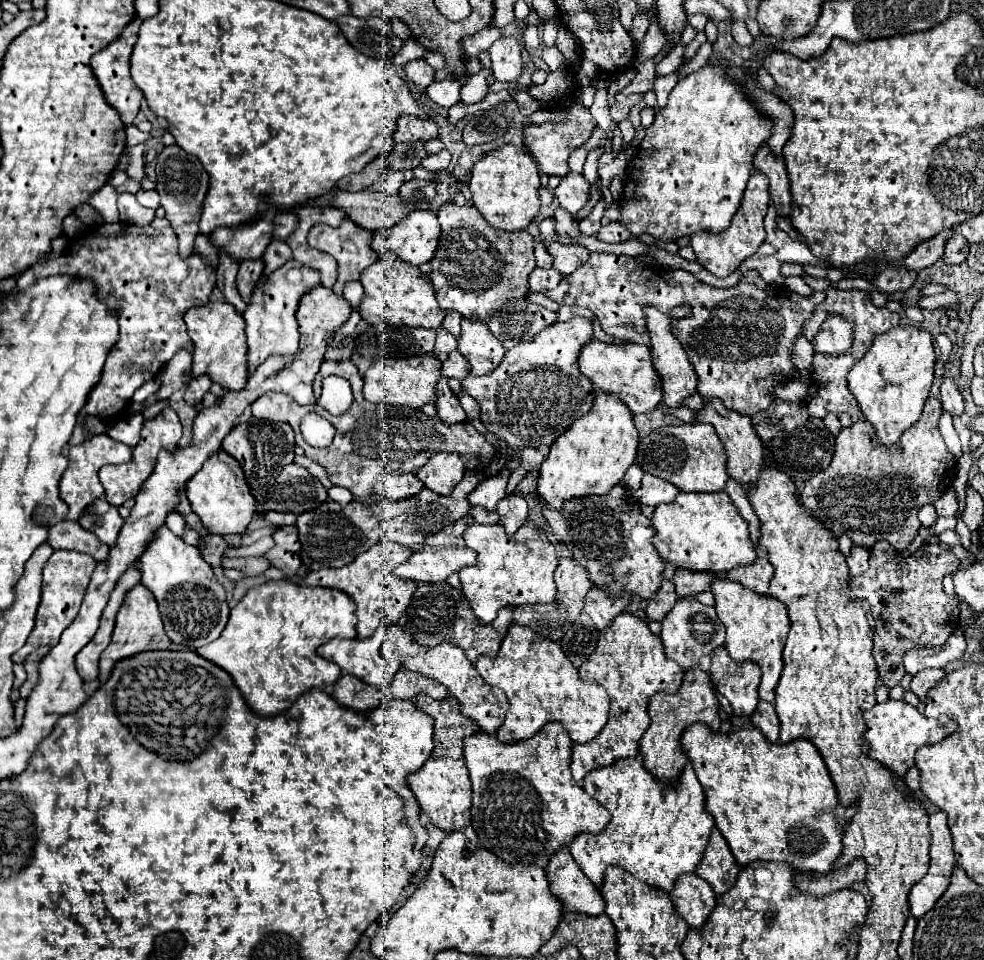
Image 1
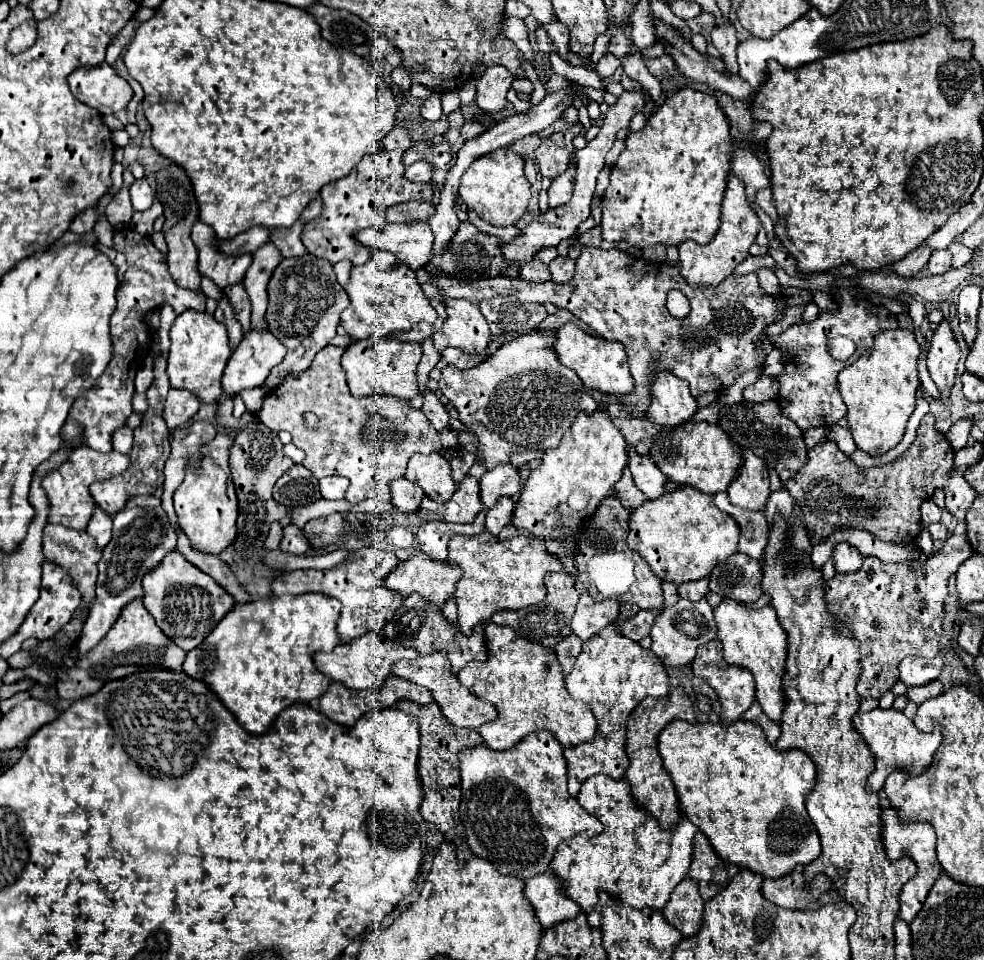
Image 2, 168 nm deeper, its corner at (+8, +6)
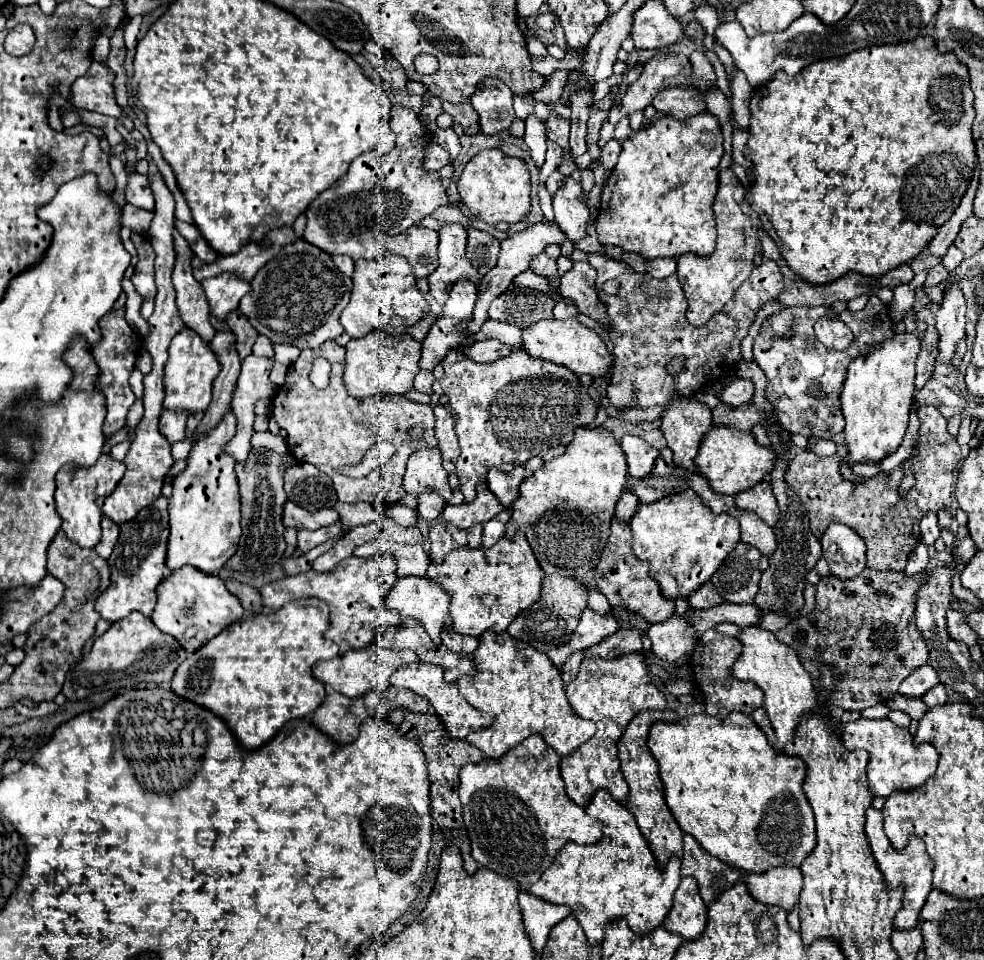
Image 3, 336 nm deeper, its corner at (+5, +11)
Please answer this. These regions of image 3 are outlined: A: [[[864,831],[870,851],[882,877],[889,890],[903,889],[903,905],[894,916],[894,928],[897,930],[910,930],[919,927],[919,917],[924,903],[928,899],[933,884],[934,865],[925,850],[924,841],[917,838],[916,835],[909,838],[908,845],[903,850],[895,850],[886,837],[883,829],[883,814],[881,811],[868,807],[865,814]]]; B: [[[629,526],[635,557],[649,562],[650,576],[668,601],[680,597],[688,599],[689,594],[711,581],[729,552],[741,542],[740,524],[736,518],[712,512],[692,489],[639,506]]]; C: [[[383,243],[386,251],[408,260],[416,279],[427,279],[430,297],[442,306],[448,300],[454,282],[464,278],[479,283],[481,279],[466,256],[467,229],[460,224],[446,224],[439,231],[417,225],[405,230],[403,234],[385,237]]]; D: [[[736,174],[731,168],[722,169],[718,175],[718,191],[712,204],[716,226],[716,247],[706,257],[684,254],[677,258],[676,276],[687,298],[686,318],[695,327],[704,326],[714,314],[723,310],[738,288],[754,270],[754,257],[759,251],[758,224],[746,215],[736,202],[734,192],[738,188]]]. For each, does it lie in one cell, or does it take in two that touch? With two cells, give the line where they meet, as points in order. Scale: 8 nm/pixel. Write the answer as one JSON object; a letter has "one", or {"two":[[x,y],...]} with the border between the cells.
{"A":"one","B":"one","C":{"two":[[437,231],[438,262],[434,271],[427,279]]},"D":"one"}

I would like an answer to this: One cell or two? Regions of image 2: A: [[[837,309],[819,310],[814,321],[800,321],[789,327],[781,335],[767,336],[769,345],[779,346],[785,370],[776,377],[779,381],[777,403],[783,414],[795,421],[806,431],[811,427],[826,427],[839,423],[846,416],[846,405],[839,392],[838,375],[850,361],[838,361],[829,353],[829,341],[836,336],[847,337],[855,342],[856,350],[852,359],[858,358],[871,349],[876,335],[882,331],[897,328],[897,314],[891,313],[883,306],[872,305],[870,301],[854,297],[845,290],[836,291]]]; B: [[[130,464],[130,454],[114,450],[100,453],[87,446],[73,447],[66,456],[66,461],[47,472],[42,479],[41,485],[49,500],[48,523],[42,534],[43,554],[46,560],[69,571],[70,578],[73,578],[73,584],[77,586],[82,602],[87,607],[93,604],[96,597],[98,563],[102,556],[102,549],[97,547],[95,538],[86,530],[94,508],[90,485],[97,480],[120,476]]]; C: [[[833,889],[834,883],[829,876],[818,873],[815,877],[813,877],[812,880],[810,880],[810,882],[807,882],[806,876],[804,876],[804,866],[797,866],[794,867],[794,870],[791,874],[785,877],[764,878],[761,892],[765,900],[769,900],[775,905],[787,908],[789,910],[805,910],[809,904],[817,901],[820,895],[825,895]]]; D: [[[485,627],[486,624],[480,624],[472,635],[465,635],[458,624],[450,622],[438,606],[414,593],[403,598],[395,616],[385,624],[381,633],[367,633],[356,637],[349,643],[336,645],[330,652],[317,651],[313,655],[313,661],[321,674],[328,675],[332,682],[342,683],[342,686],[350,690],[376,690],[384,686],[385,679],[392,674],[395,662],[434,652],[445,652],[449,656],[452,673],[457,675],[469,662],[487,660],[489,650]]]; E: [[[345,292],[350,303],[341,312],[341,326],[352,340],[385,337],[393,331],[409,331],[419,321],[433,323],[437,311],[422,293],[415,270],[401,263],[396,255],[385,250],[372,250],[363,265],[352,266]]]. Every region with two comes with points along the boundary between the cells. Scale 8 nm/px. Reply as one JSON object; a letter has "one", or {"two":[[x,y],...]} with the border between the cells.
{"A":"one","B":{"two":[[48,522],[73,529],[85,530]]},"C":"one","D":{"two":[[381,632],[385,637],[392,639],[398,644],[412,647],[420,654]]},"E":"one"}

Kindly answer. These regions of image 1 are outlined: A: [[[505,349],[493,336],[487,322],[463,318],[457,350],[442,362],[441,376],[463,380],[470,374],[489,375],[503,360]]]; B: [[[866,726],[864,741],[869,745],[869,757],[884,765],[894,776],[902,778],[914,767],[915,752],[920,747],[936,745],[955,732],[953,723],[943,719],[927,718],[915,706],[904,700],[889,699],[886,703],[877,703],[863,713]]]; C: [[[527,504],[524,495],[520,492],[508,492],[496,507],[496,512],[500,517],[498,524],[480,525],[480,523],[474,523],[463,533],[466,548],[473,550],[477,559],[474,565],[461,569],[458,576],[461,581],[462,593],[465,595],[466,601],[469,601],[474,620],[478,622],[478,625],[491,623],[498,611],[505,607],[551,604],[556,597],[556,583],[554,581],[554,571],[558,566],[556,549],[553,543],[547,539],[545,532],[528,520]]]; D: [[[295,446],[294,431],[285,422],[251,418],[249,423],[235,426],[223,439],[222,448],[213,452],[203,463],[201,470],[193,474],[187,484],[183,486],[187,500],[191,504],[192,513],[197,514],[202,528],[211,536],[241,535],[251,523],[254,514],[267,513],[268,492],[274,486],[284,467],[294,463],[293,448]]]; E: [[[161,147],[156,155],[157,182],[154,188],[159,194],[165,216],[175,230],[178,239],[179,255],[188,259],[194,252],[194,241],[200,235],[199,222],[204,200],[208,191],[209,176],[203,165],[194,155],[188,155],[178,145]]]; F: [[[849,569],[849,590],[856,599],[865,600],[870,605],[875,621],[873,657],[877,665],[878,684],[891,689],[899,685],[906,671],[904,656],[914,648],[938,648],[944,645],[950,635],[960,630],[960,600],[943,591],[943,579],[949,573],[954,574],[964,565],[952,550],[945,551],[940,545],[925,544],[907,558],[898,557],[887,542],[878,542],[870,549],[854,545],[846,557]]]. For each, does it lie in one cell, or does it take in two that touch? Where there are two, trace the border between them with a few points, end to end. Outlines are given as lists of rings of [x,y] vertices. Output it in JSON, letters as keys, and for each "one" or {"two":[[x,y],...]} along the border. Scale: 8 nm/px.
{"A":{"two":[[455,350],[469,363],[471,373]]},"B":"one","C":{"two":[[527,519],[513,534],[507,533],[498,524]]},"D":{"two":[[221,449],[230,455],[242,469],[246,485],[255,502],[254,510],[256,513]]},"E":"one","F":{"two":[[870,549],[866,569],[861,574],[850,577]]}}

